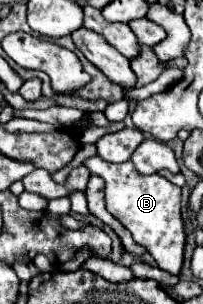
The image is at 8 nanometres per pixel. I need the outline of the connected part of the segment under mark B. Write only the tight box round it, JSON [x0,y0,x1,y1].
[85,155,187,275]

